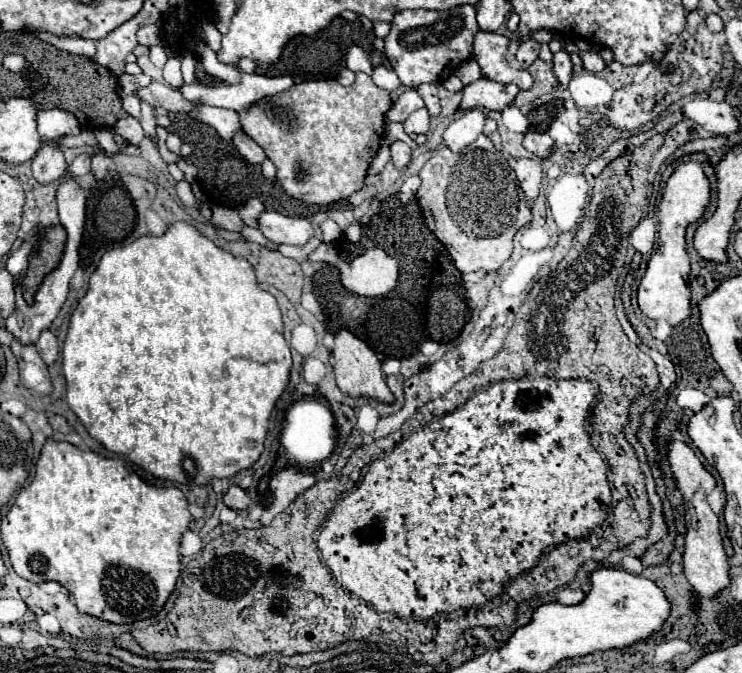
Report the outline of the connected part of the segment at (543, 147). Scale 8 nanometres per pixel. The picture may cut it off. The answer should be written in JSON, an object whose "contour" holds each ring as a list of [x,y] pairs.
{"contour":[[[527,132],[523,138],[523,146],[535,154],[535,156],[547,156],[549,150],[553,148],[553,140],[549,134],[539,134],[539,132]]]}

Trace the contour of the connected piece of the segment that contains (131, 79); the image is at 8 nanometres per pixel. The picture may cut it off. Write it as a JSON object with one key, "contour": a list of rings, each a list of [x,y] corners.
{"contour":[[[123,74],[123,76],[119,78],[119,88],[117,88],[117,92],[119,92],[119,96],[121,96],[121,98],[127,98],[127,96],[133,96],[133,94],[135,94],[135,90],[139,90],[139,88],[147,86],[149,82],[151,82],[151,78],[149,78],[149,76],[145,76],[145,74],[139,74],[139,76]]]}

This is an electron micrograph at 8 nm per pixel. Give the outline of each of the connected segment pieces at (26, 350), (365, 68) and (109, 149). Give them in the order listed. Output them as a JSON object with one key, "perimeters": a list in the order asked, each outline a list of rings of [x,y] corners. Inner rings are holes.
{"perimeters":[[[[13,340],[11,350],[19,360],[21,382],[37,394],[51,394],[53,386],[51,386],[51,380],[47,374],[47,364],[39,358],[35,346],[33,344],[19,344],[19,340]]],[[[359,46],[349,48],[349,52],[347,52],[347,68],[353,70],[353,72],[365,72],[365,74],[373,72],[373,66],[371,66],[365,50],[359,48]]],[[[99,128],[99,130],[95,130],[95,138],[97,138],[97,142],[101,144],[101,148],[103,148],[107,154],[117,154],[115,134],[113,134],[111,128]]]]}

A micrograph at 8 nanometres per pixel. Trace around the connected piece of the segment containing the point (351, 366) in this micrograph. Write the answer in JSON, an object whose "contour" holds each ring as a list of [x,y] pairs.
{"contour":[[[341,328],[335,334],[335,346],[333,346],[331,358],[333,358],[337,386],[343,394],[347,394],[351,398],[371,396],[371,398],[377,398],[381,402],[393,402],[393,394],[385,384],[385,378],[381,372],[381,362],[379,362],[377,354],[363,340],[359,340],[355,334],[351,334],[347,328]]]}

